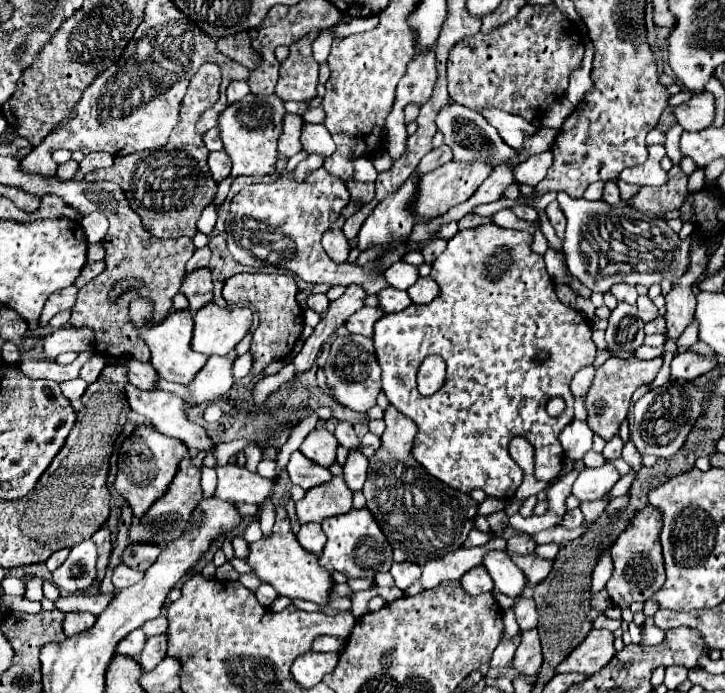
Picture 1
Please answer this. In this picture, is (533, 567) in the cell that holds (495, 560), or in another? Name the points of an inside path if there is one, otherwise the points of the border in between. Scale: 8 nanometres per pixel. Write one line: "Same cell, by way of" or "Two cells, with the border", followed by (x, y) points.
Two cells, with the border (512, 557), (512, 561), (514, 561), (514, 563), (519, 567), (519, 570), (522, 570), (523, 574), (526, 576), (527, 586), (529, 587), (529, 590)

